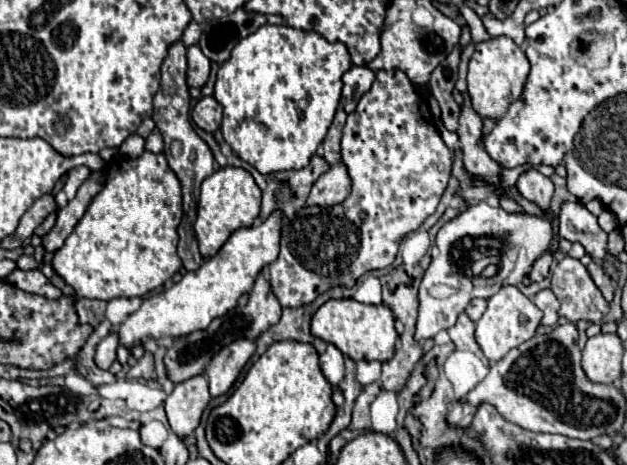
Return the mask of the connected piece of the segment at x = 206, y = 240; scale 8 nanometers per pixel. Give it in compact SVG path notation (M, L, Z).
M223 167L215 171L211 177L207 177L201 185L201 199L195 221L195 235L199 241L201 255L213 257L233 231L241 227L251 227L253 221L259 217L259 207L261 207L261 189L257 187L249 171L241 167Z

